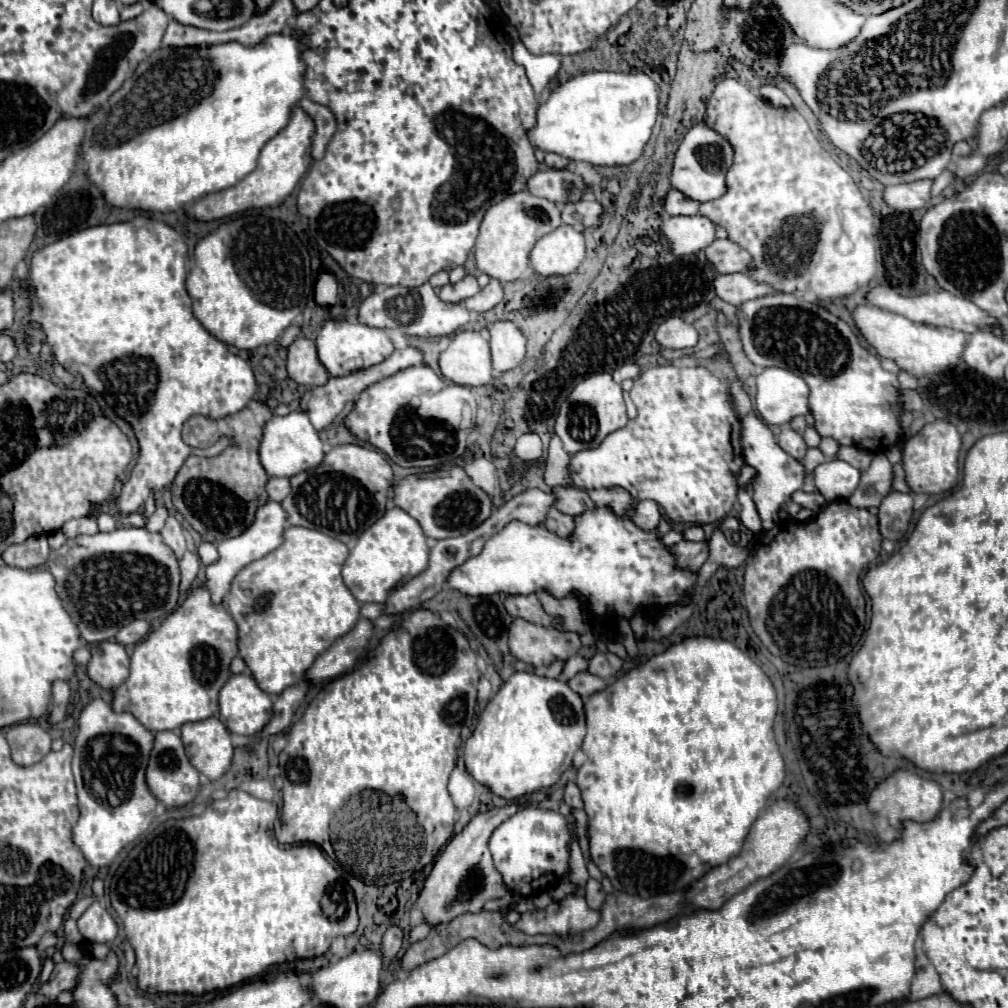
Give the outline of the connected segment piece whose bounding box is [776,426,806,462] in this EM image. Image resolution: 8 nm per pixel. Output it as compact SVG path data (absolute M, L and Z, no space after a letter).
M782 426L782 432L780 432L780 436L778 436L776 440L778 440L778 446L780 446L786 454L790 454L792 458L796 458L798 462L804 458L804 454L806 454L806 444L804 444L802 436L796 434L790 426Z

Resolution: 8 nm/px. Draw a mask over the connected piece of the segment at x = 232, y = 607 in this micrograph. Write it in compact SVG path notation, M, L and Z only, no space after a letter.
M288 526L284 530L284 542L268 556L248 564L234 580L228 596L228 612L238 626L238 650L240 658L250 668L256 684L266 694L280 694L284 688L300 684L304 672L312 666L318 654L322 654L336 638L352 630L360 618L360 604L344 586L340 570L348 556L348 548L316 530Z

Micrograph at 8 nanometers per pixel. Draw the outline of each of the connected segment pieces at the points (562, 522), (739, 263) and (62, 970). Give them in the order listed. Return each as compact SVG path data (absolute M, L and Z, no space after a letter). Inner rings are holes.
M552 508L552 510L548 512L548 518L546 518L544 526L546 526L552 534L556 534L556 536L560 536L560 538L570 538L572 532L574 532L574 520L572 520L570 516L564 516L564 514L558 512L556 508Z
M716 238L712 244L704 250L706 260L720 272L720 274L734 274L734 272L746 272L748 268L748 252L740 248L732 240L720 240Z
M60 962L60 964L54 966L50 980L44 982L44 984L38 984L38 992L40 994L46 994L54 1002L60 992L74 988L76 974L78 974L78 968L76 966L66 964L66 962Z

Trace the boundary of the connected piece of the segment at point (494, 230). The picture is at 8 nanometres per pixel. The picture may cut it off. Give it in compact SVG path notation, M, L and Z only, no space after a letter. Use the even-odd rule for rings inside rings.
M528 190L506 196L502 202L490 206L484 214L474 246L476 268L500 282L518 280L528 270L528 254L532 246L560 224L560 208L550 200L532 196Z

